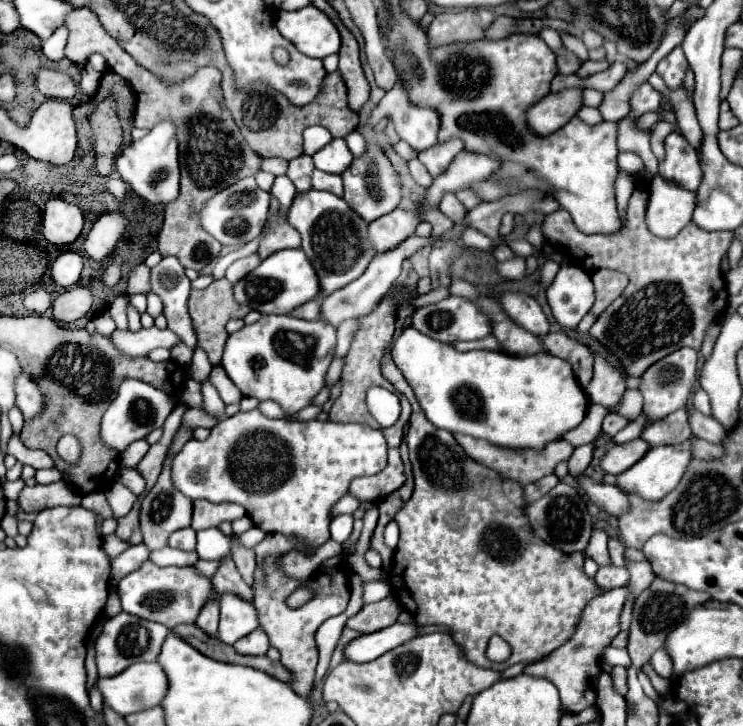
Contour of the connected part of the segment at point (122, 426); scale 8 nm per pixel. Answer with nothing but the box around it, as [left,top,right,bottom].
[101,380,177,452]

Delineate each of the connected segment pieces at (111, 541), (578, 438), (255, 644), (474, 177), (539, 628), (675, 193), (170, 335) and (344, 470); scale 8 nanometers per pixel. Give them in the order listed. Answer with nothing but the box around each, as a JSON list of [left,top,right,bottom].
[[105,534,129,558],[563,406,607,446],[233,628,269,656],[427,150,499,206],[381,346,601,672],[647,176,697,238],[111,326,181,356],[171,410,387,554]]

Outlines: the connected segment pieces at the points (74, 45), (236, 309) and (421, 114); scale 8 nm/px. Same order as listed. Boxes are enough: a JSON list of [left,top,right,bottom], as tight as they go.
[[65,8,261,272],[189,278,251,364],[371,80,439,152]]

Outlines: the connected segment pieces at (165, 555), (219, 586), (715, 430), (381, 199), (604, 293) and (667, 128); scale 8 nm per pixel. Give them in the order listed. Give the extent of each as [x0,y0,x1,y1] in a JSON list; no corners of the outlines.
[[149,546,197,566],[211,556,253,600],[689,408,727,444],[341,146,401,222],[589,270,629,316],[650,121,673,161]]

